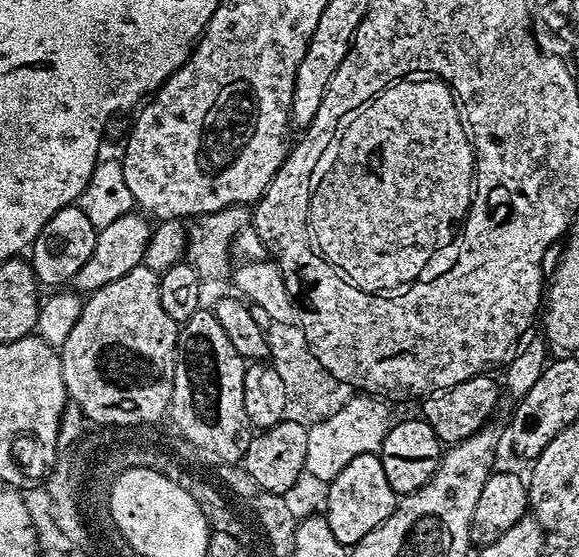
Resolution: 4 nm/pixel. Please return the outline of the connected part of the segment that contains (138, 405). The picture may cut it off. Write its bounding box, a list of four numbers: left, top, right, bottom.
[60,264,180,426]

